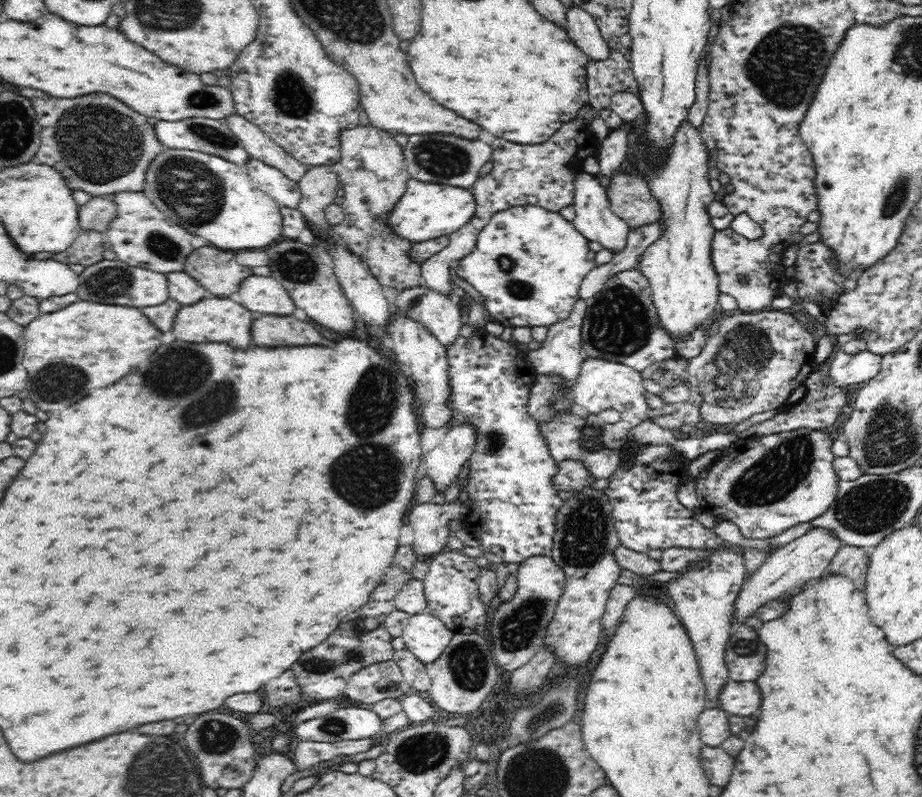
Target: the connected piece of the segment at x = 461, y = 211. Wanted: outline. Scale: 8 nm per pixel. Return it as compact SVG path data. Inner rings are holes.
M411 179L400 202L391 210L389 222L397 236L406 241L424 242L460 230L472 220L476 205L475 195L469 188Z

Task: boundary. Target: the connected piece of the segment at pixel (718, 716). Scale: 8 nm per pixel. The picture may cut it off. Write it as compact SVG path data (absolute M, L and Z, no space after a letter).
M704 709L698 717L697 729L703 745L720 747L731 735L728 725L729 714L722 709Z

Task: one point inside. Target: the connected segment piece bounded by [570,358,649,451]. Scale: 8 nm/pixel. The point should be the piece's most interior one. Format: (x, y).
(602, 385)

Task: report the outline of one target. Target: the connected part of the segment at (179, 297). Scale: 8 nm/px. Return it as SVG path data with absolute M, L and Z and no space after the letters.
M185 271L166 274L168 279L169 298L182 306L195 305L197 302L210 298L213 294Z

